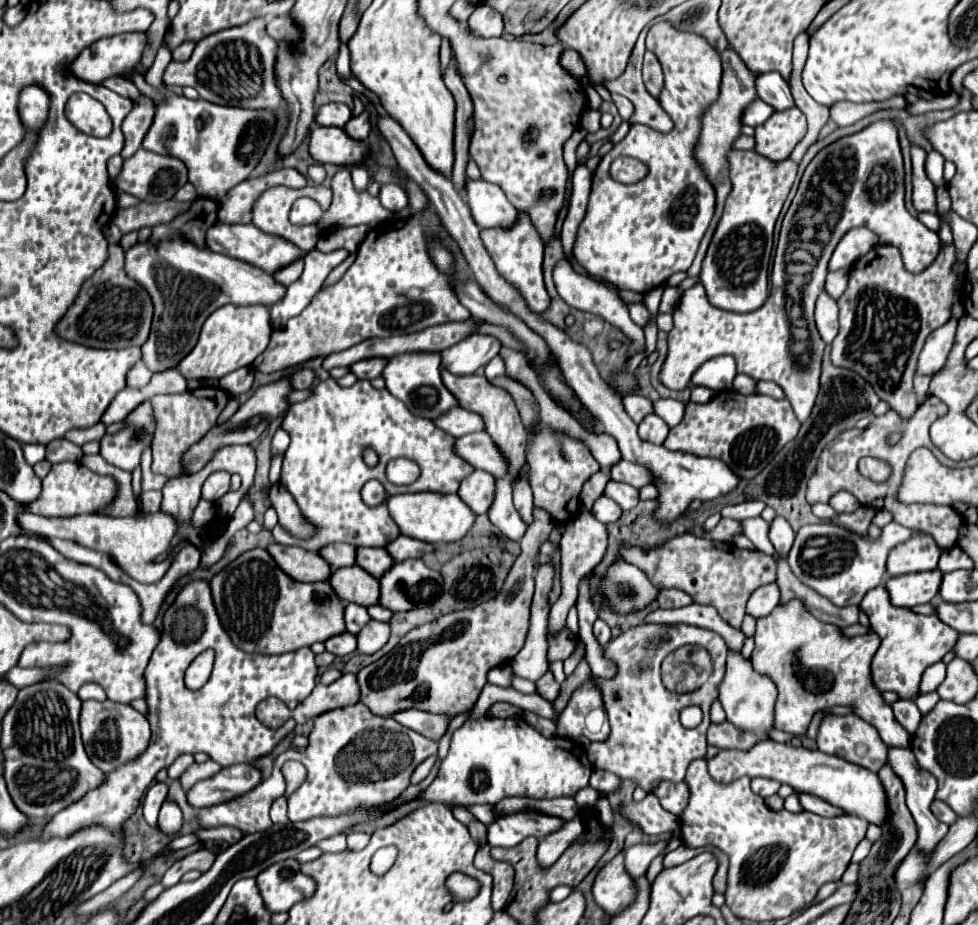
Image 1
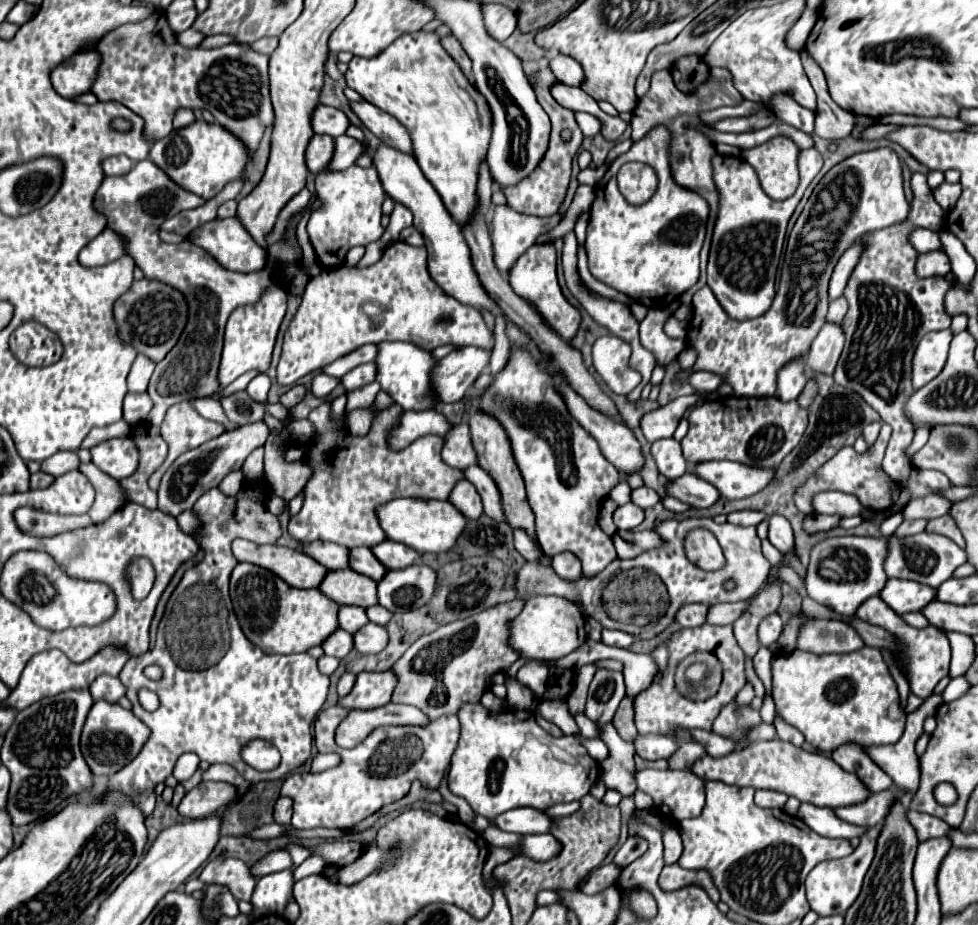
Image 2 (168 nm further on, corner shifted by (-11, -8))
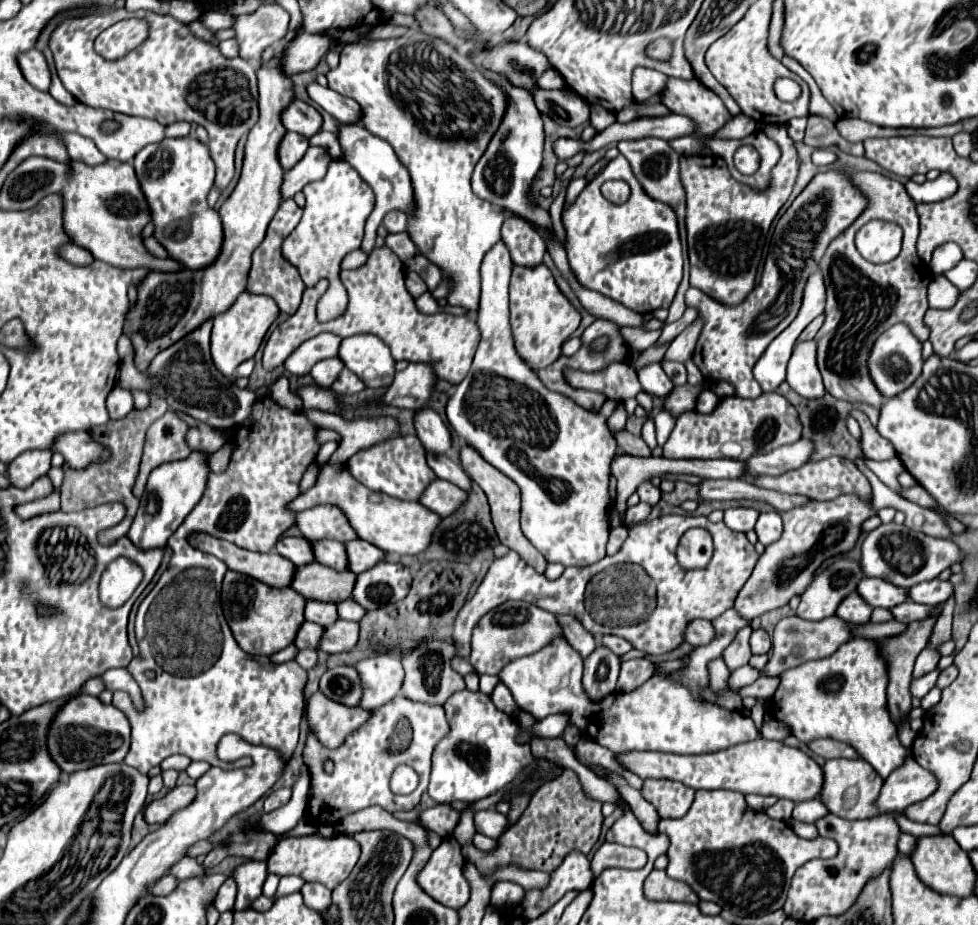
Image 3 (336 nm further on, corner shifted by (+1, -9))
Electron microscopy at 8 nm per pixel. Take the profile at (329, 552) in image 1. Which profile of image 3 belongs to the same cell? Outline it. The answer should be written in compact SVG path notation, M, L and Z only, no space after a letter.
M292 536L280 538L276 544L276 550L280 556L288 558L294 566L302 566L314 560L312 544L306 538L292 538Z

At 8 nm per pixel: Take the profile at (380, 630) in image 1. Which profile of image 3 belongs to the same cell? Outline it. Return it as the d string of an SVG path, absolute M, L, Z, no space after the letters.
M336 620L336 624L330 624L324 628L324 636L320 638L320 648L326 654L338 654L348 652L358 642L358 624L348 620Z

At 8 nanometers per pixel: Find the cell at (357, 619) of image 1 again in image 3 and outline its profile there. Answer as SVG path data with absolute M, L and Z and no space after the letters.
M306 600L306 606L304 606L304 618L310 620L310 622L316 622L316 624L320 624L320 626L328 626L328 624L332 624L332 622L338 620L336 604Z

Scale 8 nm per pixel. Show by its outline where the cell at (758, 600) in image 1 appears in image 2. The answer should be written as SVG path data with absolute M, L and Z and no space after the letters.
M774 611L772 615L768 615L768 619L760 621L760 627L758 627L760 643L762 645L772 645L778 639L780 631L782 631L782 617L780 617L780 613Z

